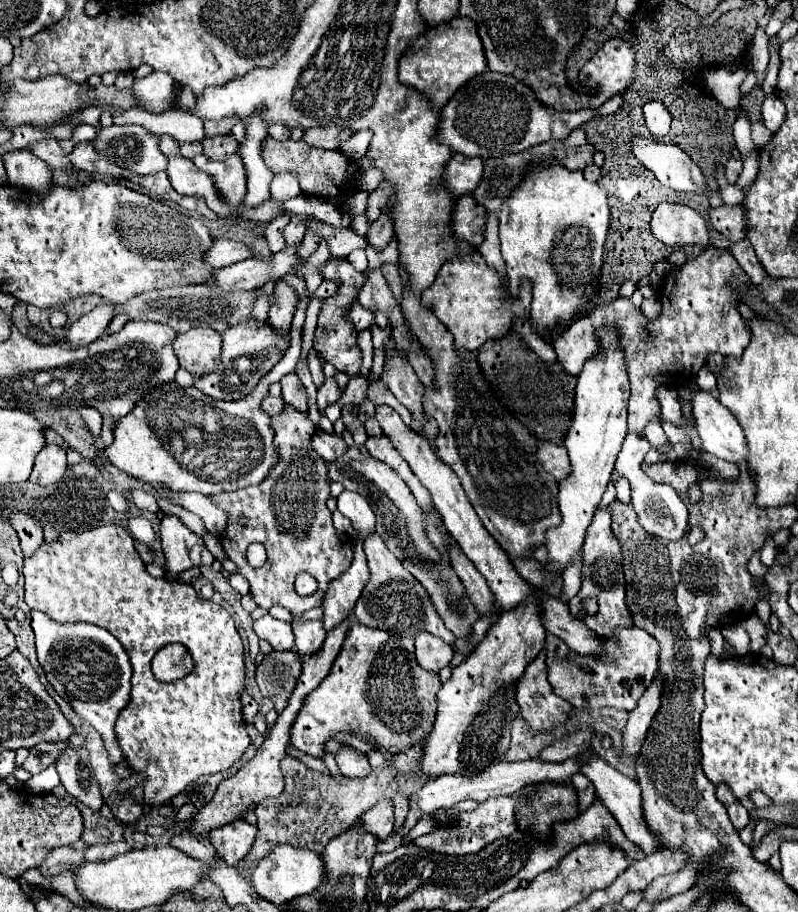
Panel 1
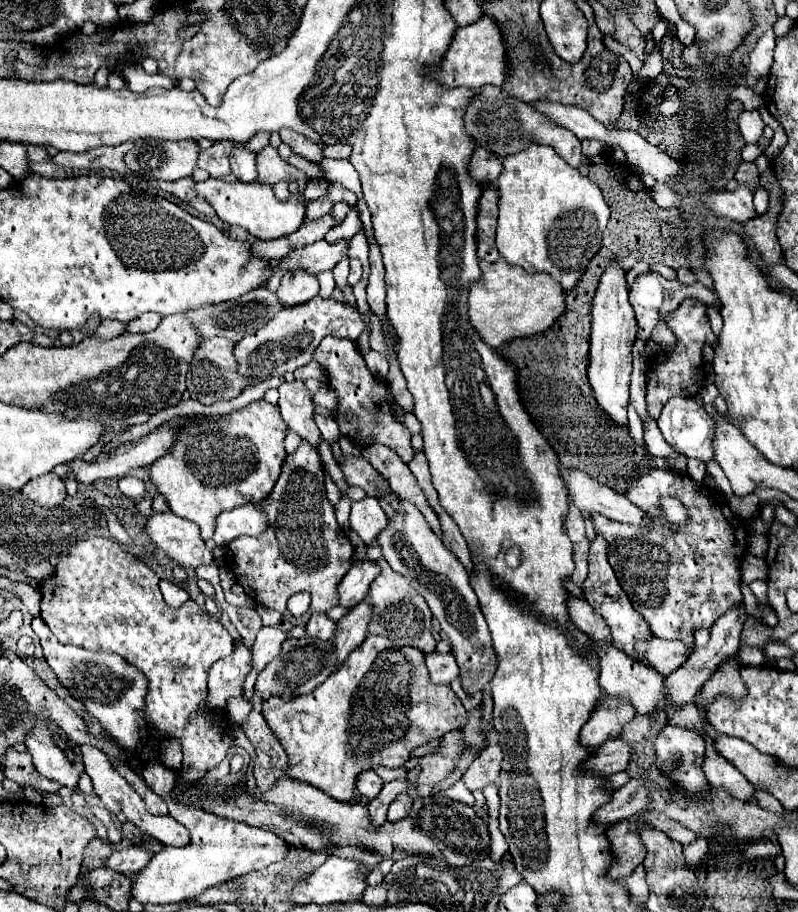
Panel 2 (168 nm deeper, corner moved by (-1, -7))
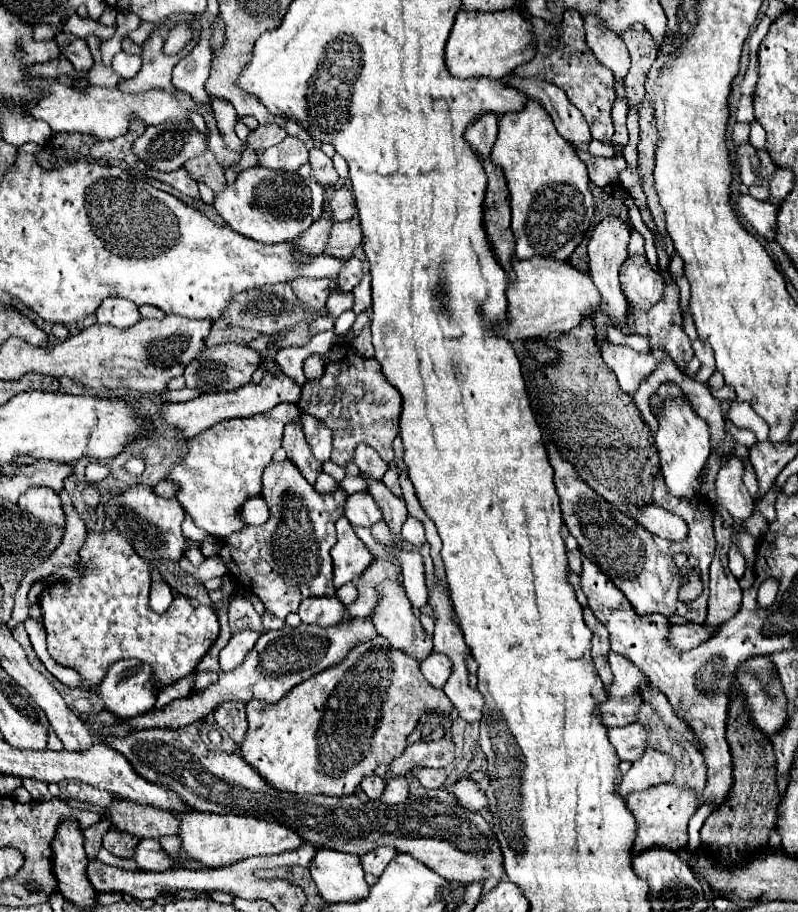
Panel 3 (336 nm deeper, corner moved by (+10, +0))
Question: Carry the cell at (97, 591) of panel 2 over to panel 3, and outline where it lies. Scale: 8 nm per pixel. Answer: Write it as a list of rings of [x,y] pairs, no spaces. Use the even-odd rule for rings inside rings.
[[[116,529],[110,531],[88,531],[88,537],[80,549],[80,559],[76,563],[76,577],[60,583],[46,585],[40,597],[42,621],[48,633],[48,653],[52,659],[64,667],[74,667],[84,677],[84,685],[98,685],[106,675],[106,671],[120,659],[140,657],[140,661],[152,665],[154,687],[162,691],[164,687],[176,683],[178,679],[192,675],[196,665],[208,653],[212,643],[218,637],[220,625],[216,611],[212,607],[192,607],[188,597],[178,595],[166,613],[154,613],[148,603],[150,595],[150,563],[144,557],[134,553],[134,545]]]

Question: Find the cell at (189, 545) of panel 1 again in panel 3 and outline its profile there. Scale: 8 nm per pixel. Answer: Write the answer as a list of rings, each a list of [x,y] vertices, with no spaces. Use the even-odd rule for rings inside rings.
[[[136,485],[136,487],[130,487],[126,493],[112,497],[106,503],[106,515],[114,521],[114,527],[120,533],[126,533],[126,537],[134,543],[136,553],[148,561],[158,557],[180,561],[188,547],[188,539],[184,537],[180,527],[184,521],[184,509],[178,505],[176,499],[166,501],[156,497],[152,487]]]

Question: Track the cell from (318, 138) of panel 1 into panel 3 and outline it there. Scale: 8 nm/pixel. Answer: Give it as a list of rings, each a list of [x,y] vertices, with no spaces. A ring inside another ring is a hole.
[[[266,123],[266,125],[258,125],[258,129],[254,129],[254,131],[248,135],[248,139],[246,139],[244,145],[252,147],[252,149],[268,149],[268,147],[272,147],[272,145],[282,143],[282,141],[286,139],[286,135],[288,135],[288,133],[286,133],[280,125],[276,125],[276,123]]]

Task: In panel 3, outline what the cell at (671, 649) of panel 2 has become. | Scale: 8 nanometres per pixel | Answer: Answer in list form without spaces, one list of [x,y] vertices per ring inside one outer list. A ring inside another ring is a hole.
[[[684,623],[684,625],[670,625],[668,643],[678,651],[690,651],[710,639],[712,635],[706,631],[704,625],[698,623]]]

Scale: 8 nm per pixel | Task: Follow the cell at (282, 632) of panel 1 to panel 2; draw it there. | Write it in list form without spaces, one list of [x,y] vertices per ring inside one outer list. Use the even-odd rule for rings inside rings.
[[[263,626],[261,632],[257,632],[257,638],[253,642],[251,648],[251,656],[253,668],[265,668],[265,664],[269,664],[273,658],[279,656],[281,652],[281,644],[287,638],[285,632],[281,632],[279,628],[271,628],[271,626]]]

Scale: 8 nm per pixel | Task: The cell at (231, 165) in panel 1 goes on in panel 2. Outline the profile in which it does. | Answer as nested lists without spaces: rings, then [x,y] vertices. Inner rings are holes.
[[[235,146],[231,152],[231,172],[241,182],[255,182],[257,180],[257,164],[255,164],[255,152],[247,150],[245,146]]]

